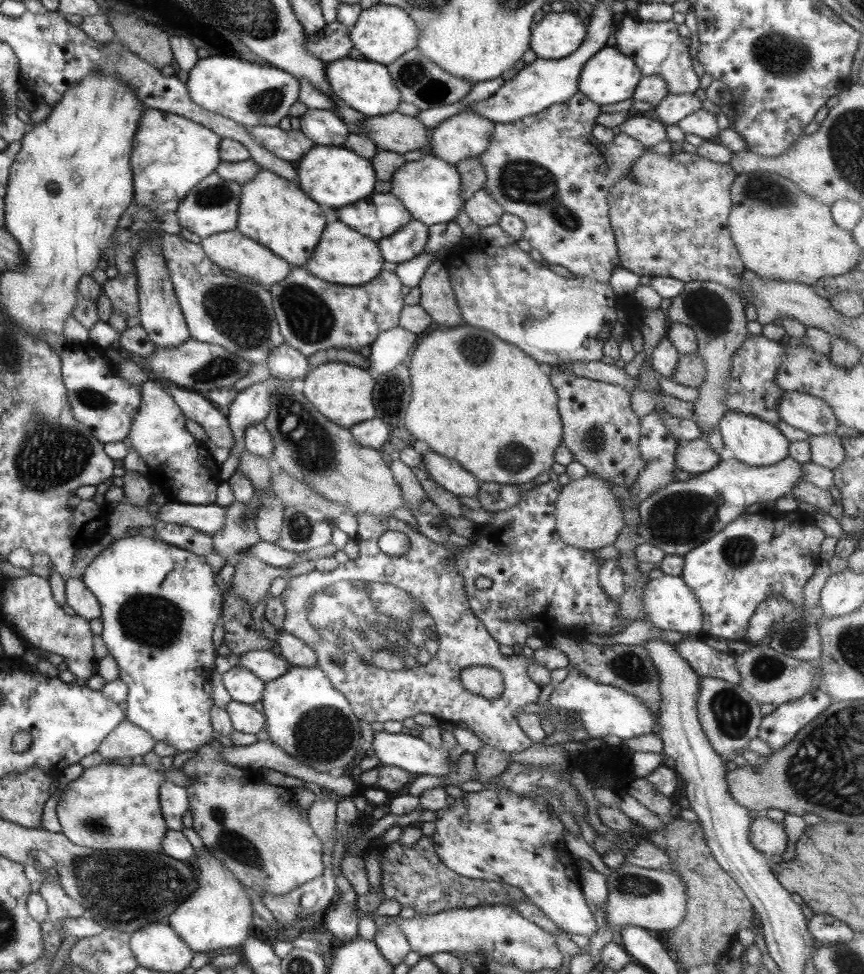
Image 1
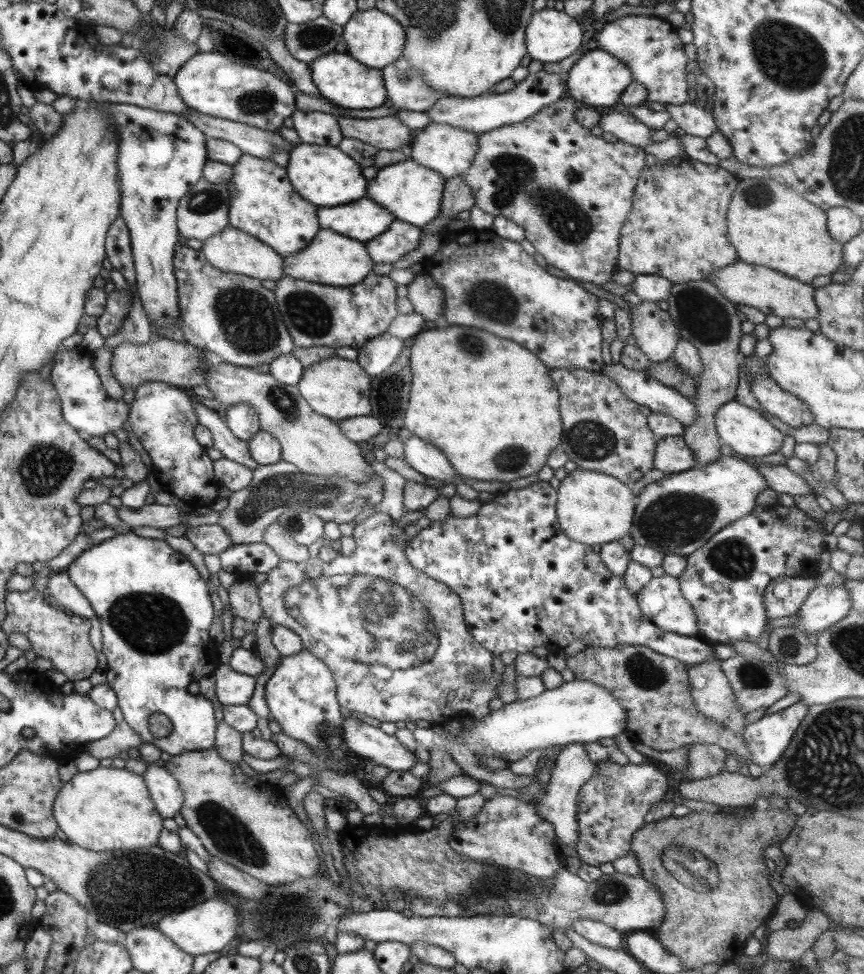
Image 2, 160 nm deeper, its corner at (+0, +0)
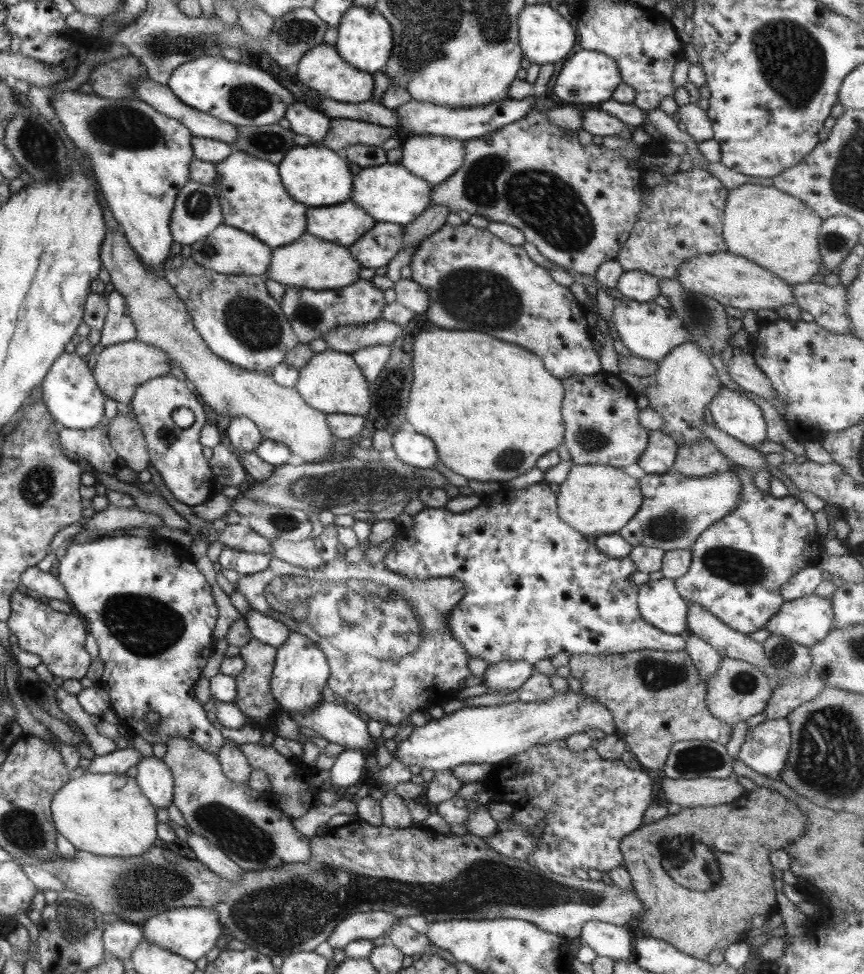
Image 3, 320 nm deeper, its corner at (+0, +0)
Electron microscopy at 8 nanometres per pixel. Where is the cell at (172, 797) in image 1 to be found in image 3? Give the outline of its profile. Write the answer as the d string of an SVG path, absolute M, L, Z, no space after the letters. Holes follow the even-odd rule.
M149 756L137 762L137 787L154 808L167 808L172 802L173 778L161 759Z

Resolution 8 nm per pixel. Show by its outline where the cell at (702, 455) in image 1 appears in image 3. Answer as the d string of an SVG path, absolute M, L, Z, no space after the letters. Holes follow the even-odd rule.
M647 431L647 444L636 460L644 474L663 474L671 468L678 447L669 436L659 431Z

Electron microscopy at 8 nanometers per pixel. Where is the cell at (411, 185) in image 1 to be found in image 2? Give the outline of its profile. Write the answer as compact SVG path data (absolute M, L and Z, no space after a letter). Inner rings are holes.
M406 158L403 162L376 169L375 177L366 184L365 197L384 208L395 220L420 228L438 216L444 182L438 172Z

